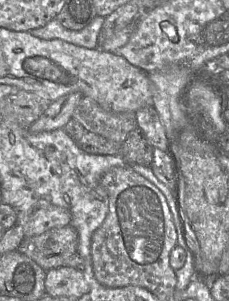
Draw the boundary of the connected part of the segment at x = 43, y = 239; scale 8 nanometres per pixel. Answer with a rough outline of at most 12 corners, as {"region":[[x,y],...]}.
{"region":[[66,225],[24,238],[17,251],[48,271],[77,253]]}

